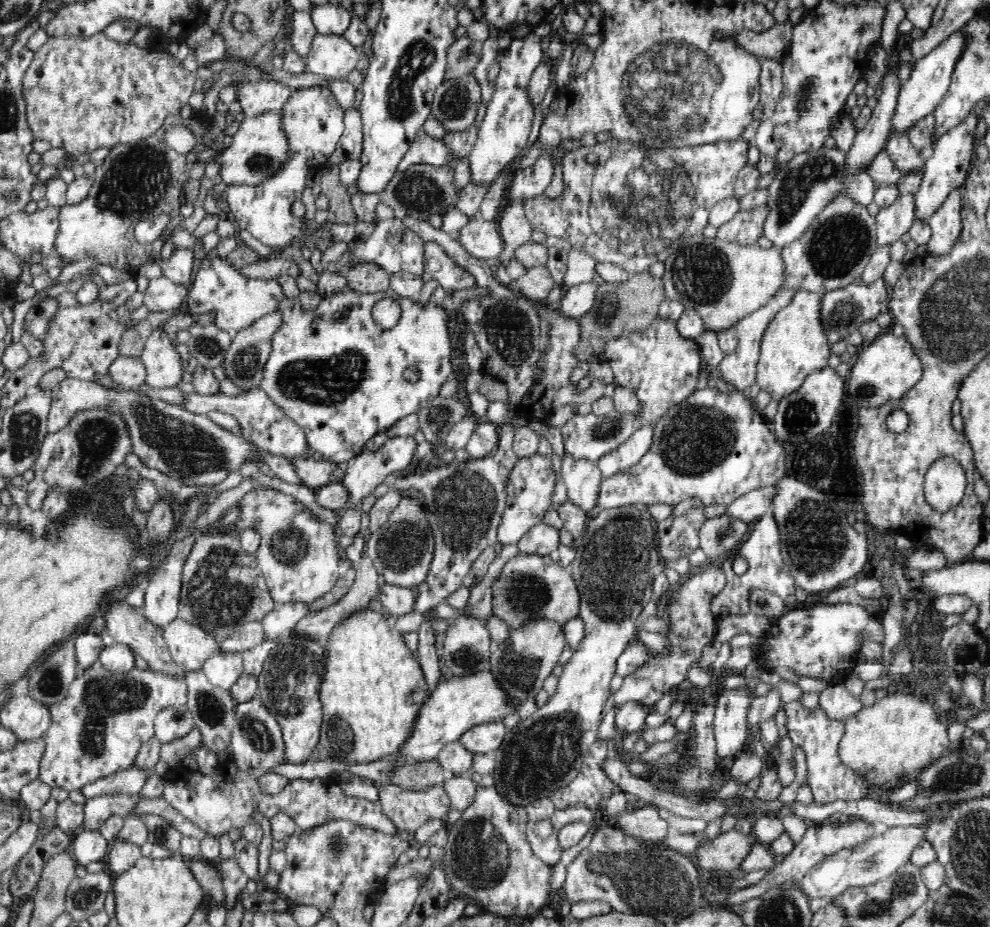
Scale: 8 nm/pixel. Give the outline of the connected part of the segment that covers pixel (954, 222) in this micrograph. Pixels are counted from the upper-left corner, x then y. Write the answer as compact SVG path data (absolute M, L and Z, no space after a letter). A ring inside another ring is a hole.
M962 188L948 192L940 208L932 212L929 218L931 226L930 240L927 242L929 252L946 253L952 248L952 242L960 236L962 229L961 210L963 208Z

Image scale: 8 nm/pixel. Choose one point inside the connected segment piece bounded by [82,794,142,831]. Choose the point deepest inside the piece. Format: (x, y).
(96, 810)

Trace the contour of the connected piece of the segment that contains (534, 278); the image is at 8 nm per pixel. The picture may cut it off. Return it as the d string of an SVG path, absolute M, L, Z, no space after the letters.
M546 265L526 269L526 274L513 282L518 292L532 302L546 300L554 284L555 280Z

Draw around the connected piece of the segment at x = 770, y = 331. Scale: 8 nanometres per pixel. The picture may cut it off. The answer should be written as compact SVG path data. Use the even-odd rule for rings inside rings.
M798 291L794 295L788 305L774 314L760 344L756 383L776 401L796 392L806 376L828 366L831 355L831 344L821 316L824 296L808 291Z

